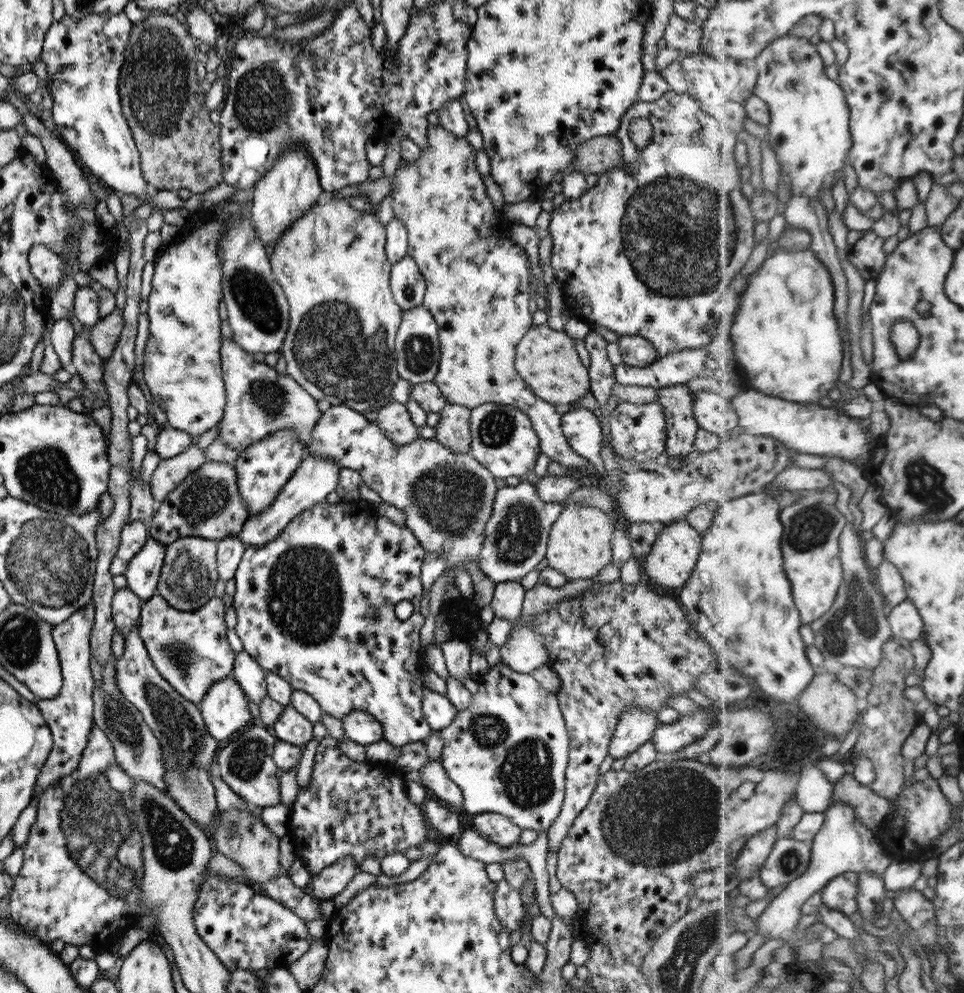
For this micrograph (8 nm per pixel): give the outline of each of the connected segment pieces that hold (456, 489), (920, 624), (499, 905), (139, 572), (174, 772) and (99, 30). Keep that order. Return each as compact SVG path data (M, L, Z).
M325 405L323 415L313 428L307 454L322 455L337 462L341 468L357 470L364 484L377 492L384 503L405 512L406 527L414 533L425 551L444 553L453 566L463 570L465 560L472 562L479 559L484 529L499 488L496 487L495 476L470 453L452 452L437 439L426 440L420 436L410 444L398 446L383 434L372 416L360 414L347 406Z
M907 600L900 606L890 609L886 619L888 626L894 629L893 638L896 641L905 639L911 643L916 642L926 630L926 622L912 600Z
M504 879L497 882L494 893L494 910L500 924L510 932L521 926L524 918L524 902L520 893L514 890Z
M149 537L146 544L131 558L124 572L127 589L136 594L142 604L157 593L164 557L165 545Z
M140 622L126 634L124 654L114 660L117 687L125 699L142 714L148 727L161 741L167 794L208 836L211 836L213 824L221 813L210 776L218 741L206 729L198 706L176 692L154 668L142 643L139 628Z
M124 11L119 13L88 13L82 18L72 18L64 15L60 21L53 21L46 31L41 58L47 64L49 78L48 88L52 93L54 107L51 117L54 120L55 133L65 142L67 148L78 154L84 165L108 189L118 194L133 194L142 196L150 193L150 185L142 175L140 153L123 116L123 110L118 94L118 83L124 50L128 46L132 22Z

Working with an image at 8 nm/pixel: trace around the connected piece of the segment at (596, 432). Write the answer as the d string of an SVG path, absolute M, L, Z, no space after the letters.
M575 407L561 416L561 427L570 448L578 456L589 460L600 475L606 473L600 458L603 446L603 432L596 417L585 407Z

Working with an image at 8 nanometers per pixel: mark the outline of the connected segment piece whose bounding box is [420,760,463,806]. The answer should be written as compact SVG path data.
M428 760L421 769L422 785L429 788L450 805L462 806L463 796L460 787L446 774L440 760Z

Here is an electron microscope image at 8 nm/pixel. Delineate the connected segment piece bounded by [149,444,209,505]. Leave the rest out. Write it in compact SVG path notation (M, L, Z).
M196 444L184 449L172 458L164 458L153 471L149 485L151 495L158 505L170 494L191 472L198 470L209 458Z

